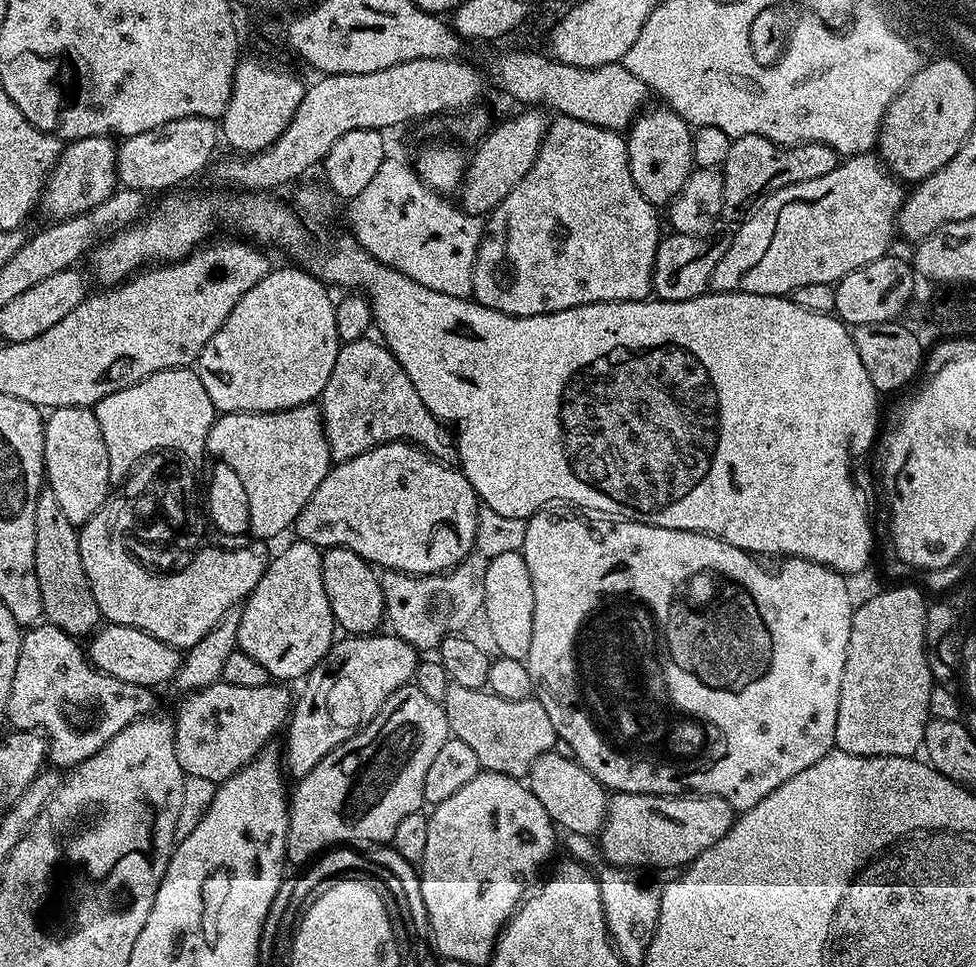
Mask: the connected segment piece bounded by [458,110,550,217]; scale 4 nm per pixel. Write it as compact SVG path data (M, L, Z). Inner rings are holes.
M540 110L520 111L524 112L502 121L496 129L493 127L477 143L481 144L467 161L464 179L458 189L458 204L471 216L487 217L491 214L500 205L502 198L506 198L506 194L510 194L510 190L514 190L514 186L518 186L518 182L526 178L530 166L534 166L538 158L538 150L542 146L544 135L548 132L549 117L544 117L545 113Z

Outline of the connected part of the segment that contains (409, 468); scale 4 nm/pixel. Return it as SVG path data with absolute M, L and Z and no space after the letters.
M395 440L329 468L318 490L310 494L310 502L302 506L294 532L299 539L315 544L321 550L354 550L354 554L380 570L428 576L455 568L474 552L477 511L477 494L459 467L436 460L414 444Z

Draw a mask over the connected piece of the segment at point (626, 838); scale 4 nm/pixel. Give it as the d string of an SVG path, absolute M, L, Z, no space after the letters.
M617 792L608 797L608 811L604 813L604 826L598 833L598 841L609 865L629 870L680 870L725 836L733 819L733 808L717 796L643 796Z

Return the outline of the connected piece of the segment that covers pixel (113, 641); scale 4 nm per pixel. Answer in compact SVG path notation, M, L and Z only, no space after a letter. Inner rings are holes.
M105 623L91 637L90 643L92 645L87 645L86 655L101 672L134 686L159 689L159 684L164 684L167 680L168 683L175 681L176 672L180 669L181 649L170 646L154 638L154 634L146 634L146 630L138 630L134 626Z

